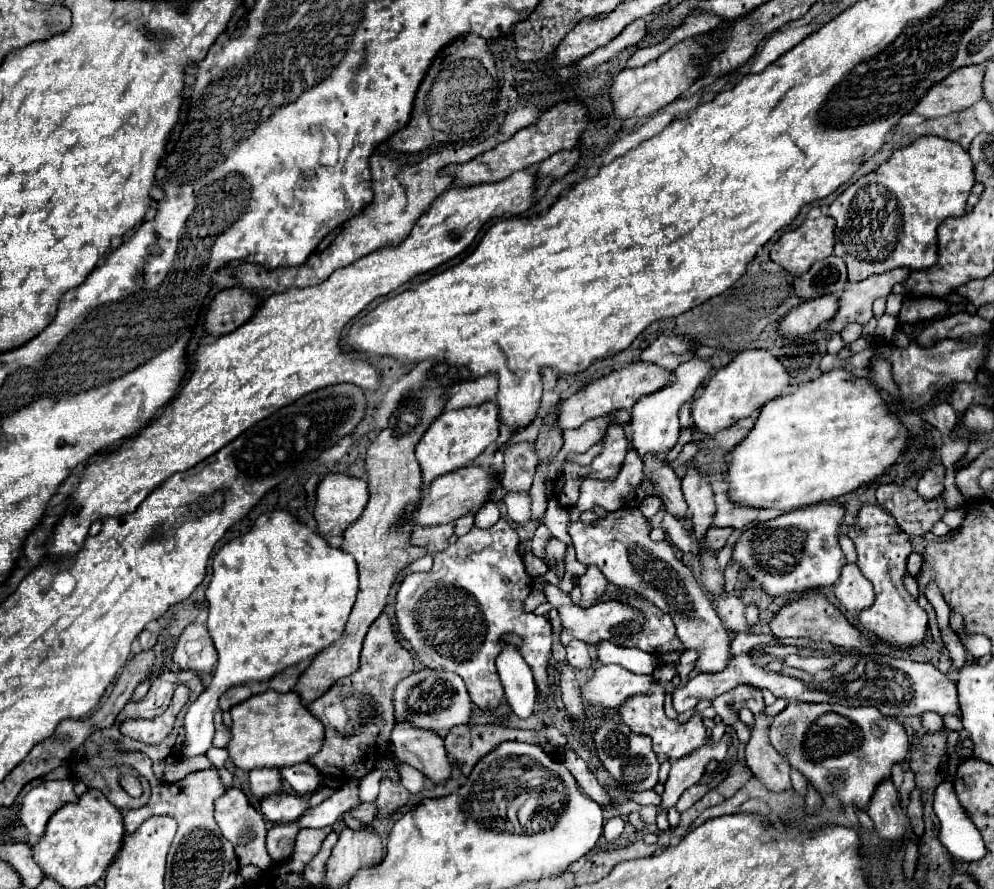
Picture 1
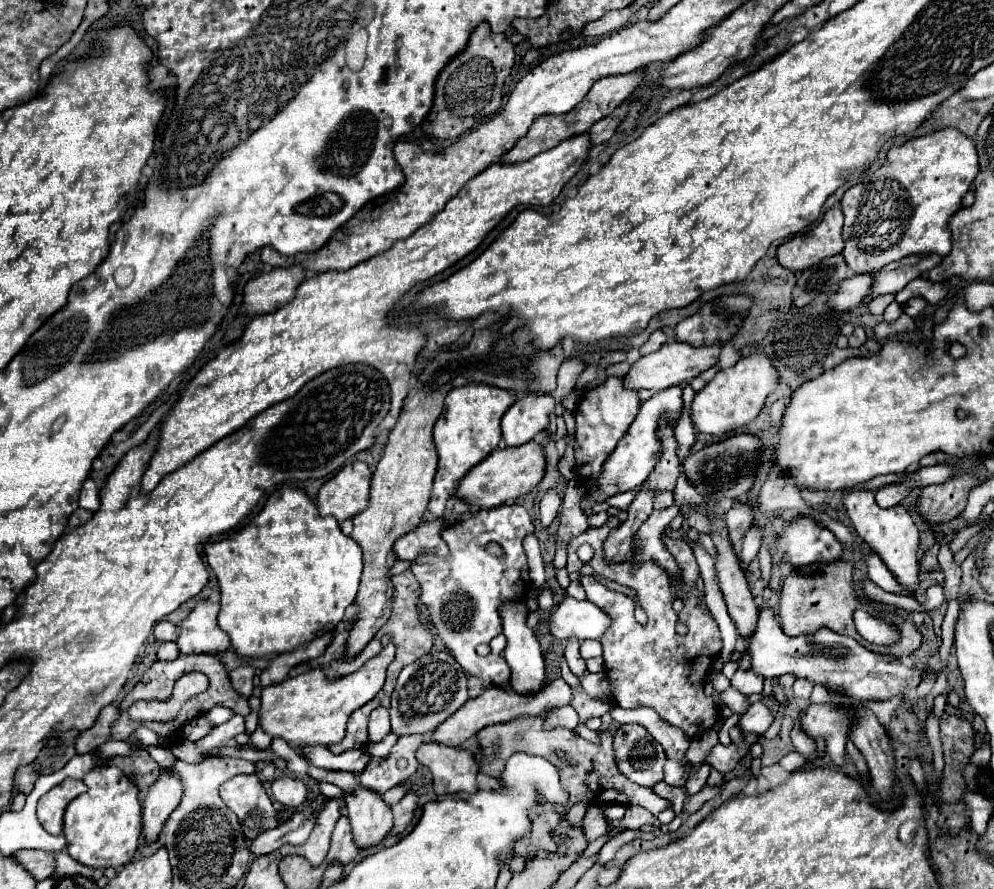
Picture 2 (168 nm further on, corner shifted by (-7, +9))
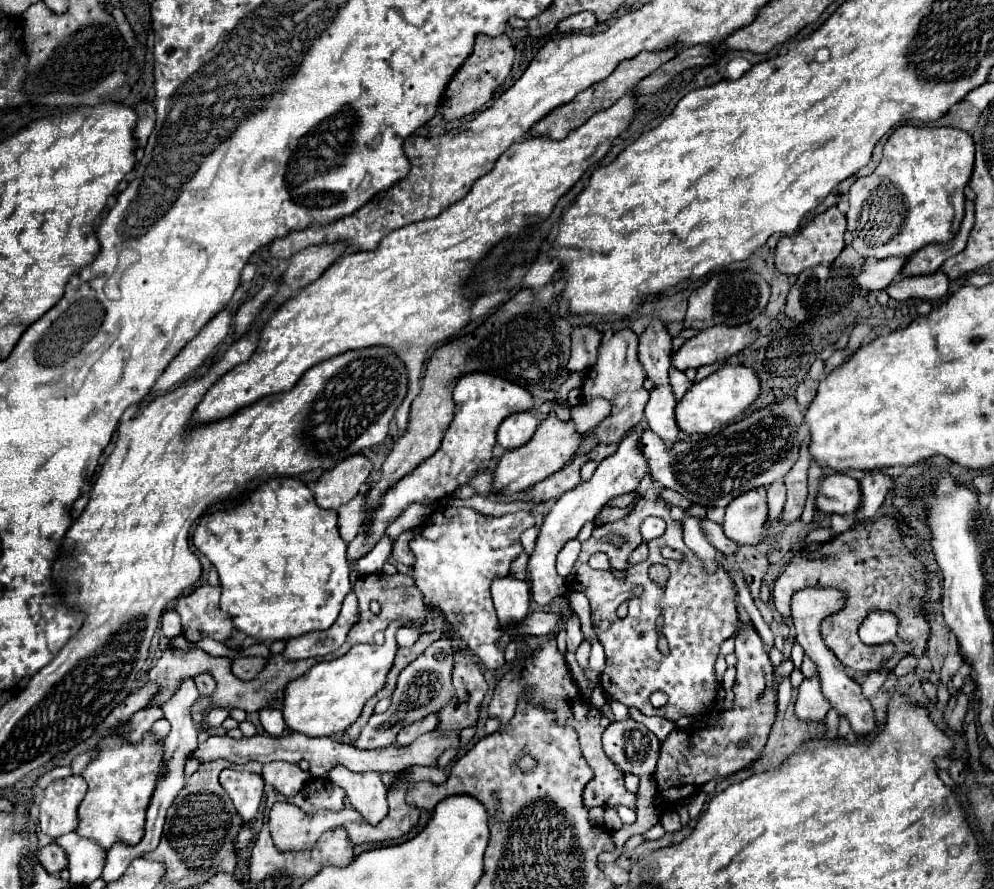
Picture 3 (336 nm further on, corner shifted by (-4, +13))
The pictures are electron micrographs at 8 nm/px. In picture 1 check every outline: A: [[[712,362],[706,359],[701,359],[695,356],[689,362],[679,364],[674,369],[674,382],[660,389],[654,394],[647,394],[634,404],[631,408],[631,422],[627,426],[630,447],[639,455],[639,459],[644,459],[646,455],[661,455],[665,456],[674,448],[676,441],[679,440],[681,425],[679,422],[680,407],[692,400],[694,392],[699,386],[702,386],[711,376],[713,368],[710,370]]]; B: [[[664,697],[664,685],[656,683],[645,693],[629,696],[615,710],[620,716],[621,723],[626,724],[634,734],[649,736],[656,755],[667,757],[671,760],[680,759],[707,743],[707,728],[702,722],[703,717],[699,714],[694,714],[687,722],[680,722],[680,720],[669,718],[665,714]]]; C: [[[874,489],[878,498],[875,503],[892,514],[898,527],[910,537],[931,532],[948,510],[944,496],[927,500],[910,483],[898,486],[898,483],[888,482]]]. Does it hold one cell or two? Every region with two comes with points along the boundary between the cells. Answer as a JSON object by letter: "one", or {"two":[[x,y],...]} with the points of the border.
{"A":"one","B":"one","C":"one"}

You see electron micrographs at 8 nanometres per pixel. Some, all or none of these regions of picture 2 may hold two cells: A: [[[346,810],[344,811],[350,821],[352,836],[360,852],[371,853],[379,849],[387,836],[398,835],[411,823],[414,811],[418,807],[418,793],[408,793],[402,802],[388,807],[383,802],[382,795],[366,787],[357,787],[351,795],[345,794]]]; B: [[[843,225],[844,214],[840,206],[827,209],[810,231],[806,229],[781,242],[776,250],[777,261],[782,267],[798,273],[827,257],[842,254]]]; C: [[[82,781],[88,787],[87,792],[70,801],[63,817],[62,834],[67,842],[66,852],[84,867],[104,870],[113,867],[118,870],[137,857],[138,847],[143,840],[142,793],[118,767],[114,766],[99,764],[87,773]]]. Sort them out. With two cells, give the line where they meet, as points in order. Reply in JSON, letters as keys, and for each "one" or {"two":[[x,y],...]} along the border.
{"A":{"two":[[392,807],[391,816],[393,824],[389,832],[390,835]]},"B":"one","C":"one"}

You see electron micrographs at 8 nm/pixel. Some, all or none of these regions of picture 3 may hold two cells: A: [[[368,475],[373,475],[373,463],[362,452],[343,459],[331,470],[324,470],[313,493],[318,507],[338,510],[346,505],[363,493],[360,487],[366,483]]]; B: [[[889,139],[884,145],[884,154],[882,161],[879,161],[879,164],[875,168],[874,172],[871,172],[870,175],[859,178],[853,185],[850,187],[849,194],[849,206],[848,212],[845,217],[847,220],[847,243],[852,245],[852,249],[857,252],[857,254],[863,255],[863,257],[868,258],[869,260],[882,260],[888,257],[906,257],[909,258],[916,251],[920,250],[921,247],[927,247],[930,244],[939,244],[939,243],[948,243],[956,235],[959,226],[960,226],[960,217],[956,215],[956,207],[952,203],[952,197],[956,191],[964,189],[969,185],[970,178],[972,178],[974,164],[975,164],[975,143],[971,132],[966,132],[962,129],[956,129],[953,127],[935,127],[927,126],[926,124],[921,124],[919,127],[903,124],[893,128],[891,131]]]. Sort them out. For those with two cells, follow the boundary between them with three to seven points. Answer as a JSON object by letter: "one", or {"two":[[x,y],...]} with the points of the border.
{"A":"one","B":"one"}

